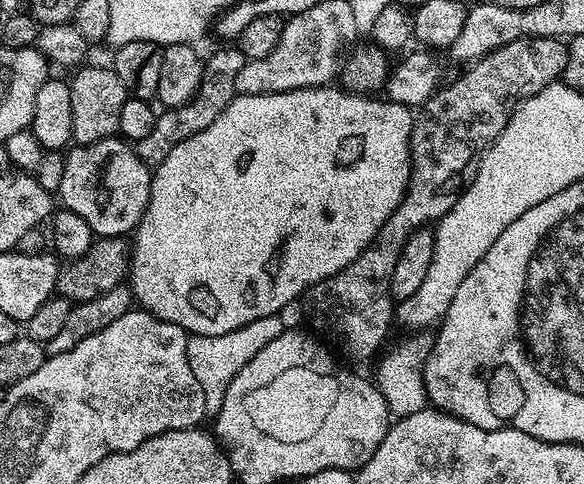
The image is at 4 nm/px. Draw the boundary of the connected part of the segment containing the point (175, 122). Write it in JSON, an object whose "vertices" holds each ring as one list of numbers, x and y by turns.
{"vertices":[[238,46,219,47,223,48,217,49,211,57,206,57,203,77,195,96,184,105,160,111,153,123,153,130,145,138,133,144,141,162,145,162,148,166,165,162,169,150,173,150,173,146,177,146,177,142,185,142,185,138,193,138,193,134,201,134,201,130,205,130,205,126,217,122,217,114,221,114,221,110,225,110,225,106,229,106,229,102,235,99,237,74,241,74,241,70,248,61,245,54,241,54]]}

